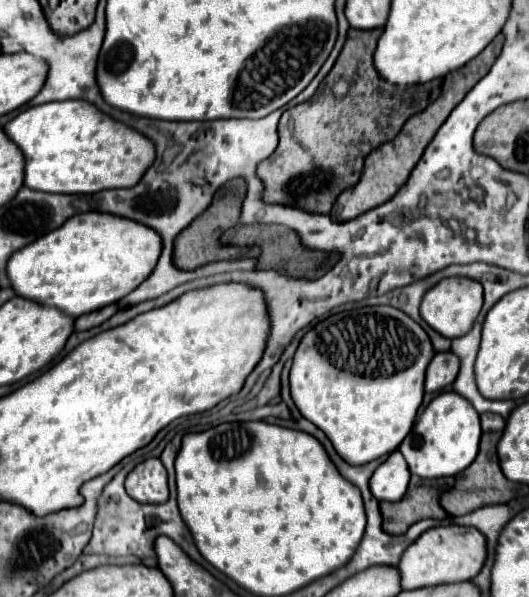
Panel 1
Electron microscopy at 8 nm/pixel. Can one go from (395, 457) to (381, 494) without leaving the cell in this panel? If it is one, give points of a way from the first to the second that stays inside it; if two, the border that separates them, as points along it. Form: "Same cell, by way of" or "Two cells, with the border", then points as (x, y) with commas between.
Same cell, by way of (395, 480), (384, 495)

